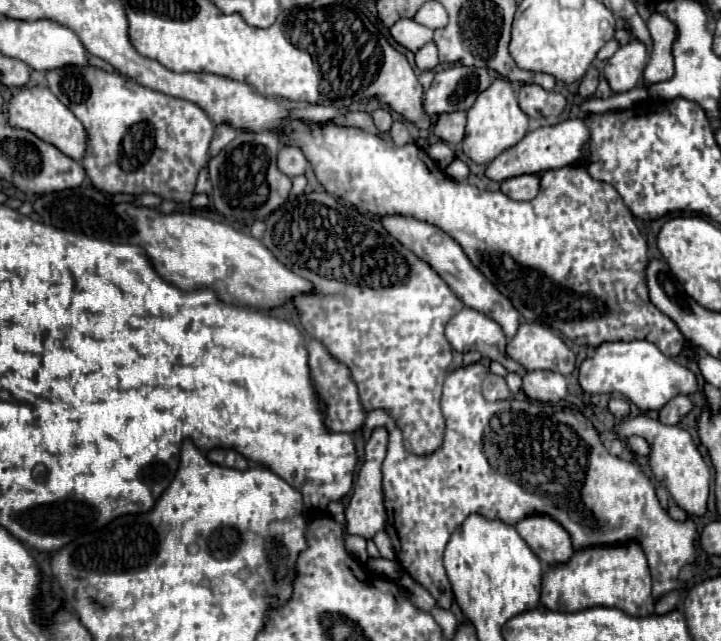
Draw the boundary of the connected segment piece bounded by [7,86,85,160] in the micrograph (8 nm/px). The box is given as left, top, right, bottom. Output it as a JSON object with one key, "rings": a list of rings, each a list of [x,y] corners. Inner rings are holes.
{"rings":[[[23,86],[23,88],[19,88],[7,104],[7,116],[9,116],[9,126],[11,128],[21,128],[21,130],[33,132],[37,138],[41,138],[43,142],[53,144],[55,148],[59,148],[65,156],[69,156],[73,160],[83,158],[85,128],[73,116],[73,112],[57,100],[57,96],[49,88],[41,88],[41,86]]]}

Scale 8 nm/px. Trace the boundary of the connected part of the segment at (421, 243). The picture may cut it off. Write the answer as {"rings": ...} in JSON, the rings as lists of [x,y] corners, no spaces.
{"rings":[[[391,216],[391,218],[383,218],[383,226],[387,228],[387,232],[391,232],[391,236],[395,236],[405,248],[409,248],[411,252],[415,252],[415,256],[419,256],[423,262],[427,262],[445,282],[447,286],[455,292],[455,296],[469,308],[475,308],[477,312],[483,312],[485,316],[491,316],[505,332],[507,338],[515,336],[517,328],[519,328],[519,312],[513,308],[513,304],[471,264],[471,260],[467,258],[467,254],[463,252],[463,248],[449,236],[445,234],[441,228],[435,228],[427,222],[415,220],[415,218],[403,218],[403,216]]]}

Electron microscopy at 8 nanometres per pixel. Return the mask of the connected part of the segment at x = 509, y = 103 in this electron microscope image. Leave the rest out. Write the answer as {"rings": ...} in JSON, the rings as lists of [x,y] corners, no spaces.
{"rings":[[[497,78],[483,96],[475,102],[475,108],[467,112],[467,130],[463,138],[463,152],[473,160],[475,164],[489,164],[493,158],[497,158],[503,150],[515,146],[519,140],[525,138],[529,132],[529,118],[519,108],[517,98],[513,94],[513,88],[507,80]]]}

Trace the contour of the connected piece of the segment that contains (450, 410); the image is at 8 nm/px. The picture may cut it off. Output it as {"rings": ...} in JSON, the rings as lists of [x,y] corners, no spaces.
{"rings":[[[471,364],[453,370],[445,378],[441,398],[441,410],[447,422],[445,440],[443,448],[439,448],[439,452],[431,454],[429,458],[411,456],[405,452],[401,444],[399,426],[391,422],[391,416],[385,410],[371,410],[365,418],[365,438],[371,434],[371,428],[377,426],[385,426],[391,432],[387,456],[383,462],[383,494],[387,510],[385,530],[393,542],[397,560],[403,566],[403,570],[409,570],[409,576],[417,580],[435,598],[439,608],[449,610],[455,596],[443,566],[443,552],[451,540],[451,534],[465,522],[465,518],[471,514],[479,514],[487,520],[501,520],[505,524],[515,526],[527,516],[543,514],[553,518],[567,530],[577,552],[581,548],[591,546],[619,546],[631,542],[641,544],[649,562],[655,600],[669,592],[685,590],[685,582],[679,580],[679,572],[683,566],[697,564],[695,522],[691,518],[687,518],[685,522],[673,520],[659,504],[655,496],[655,486],[643,474],[643,470],[629,460],[613,456],[603,446],[595,426],[579,412],[529,400],[487,402],[481,394],[481,382],[485,374],[487,368],[483,364]]]}

